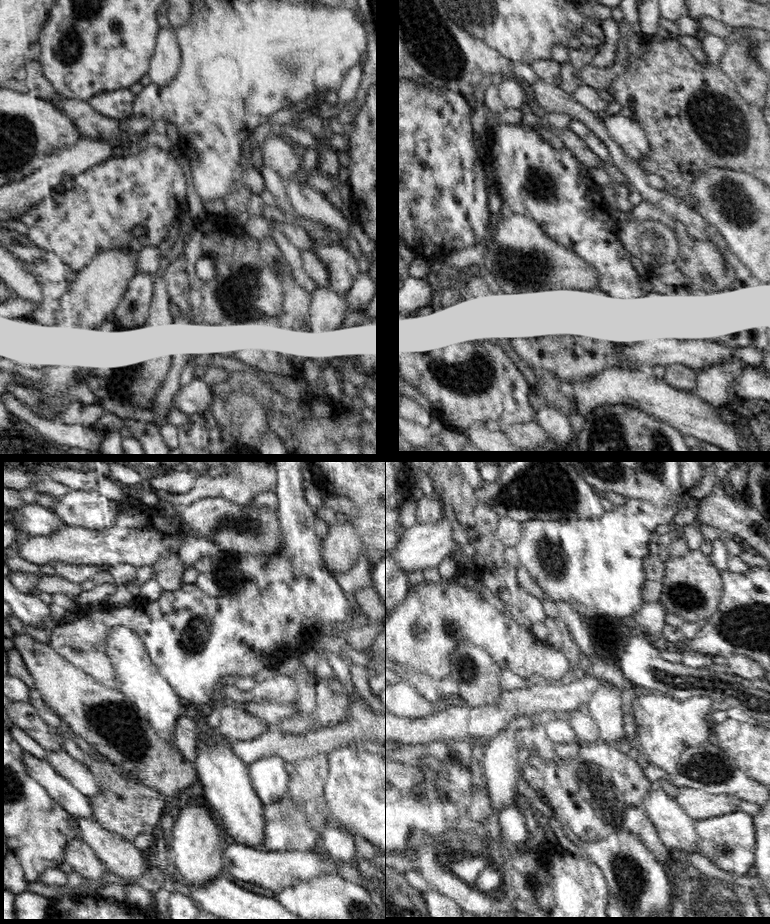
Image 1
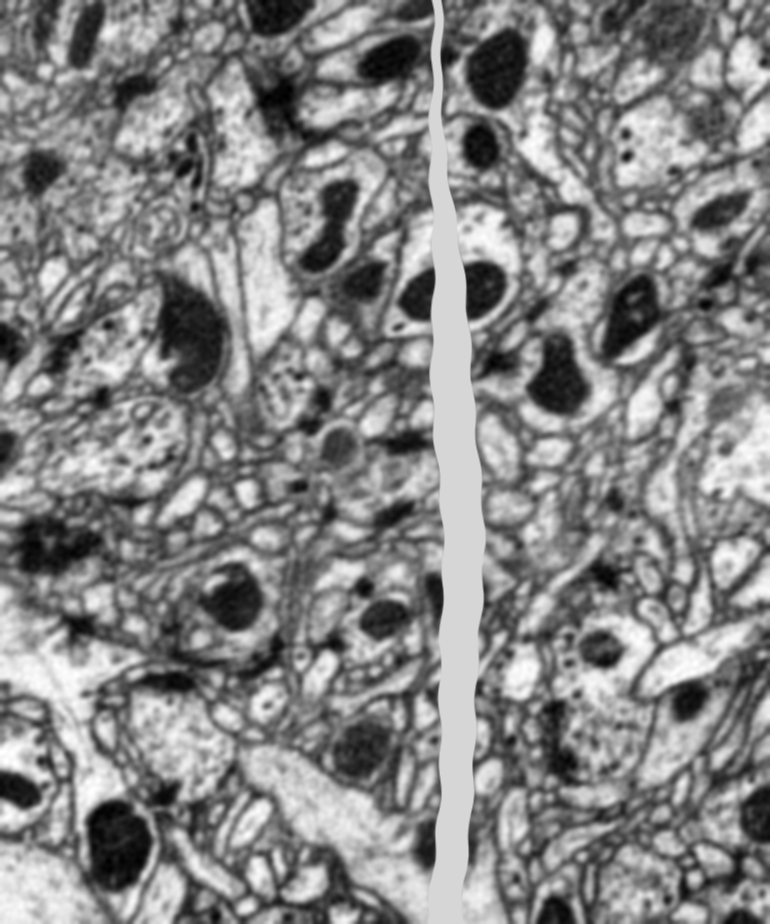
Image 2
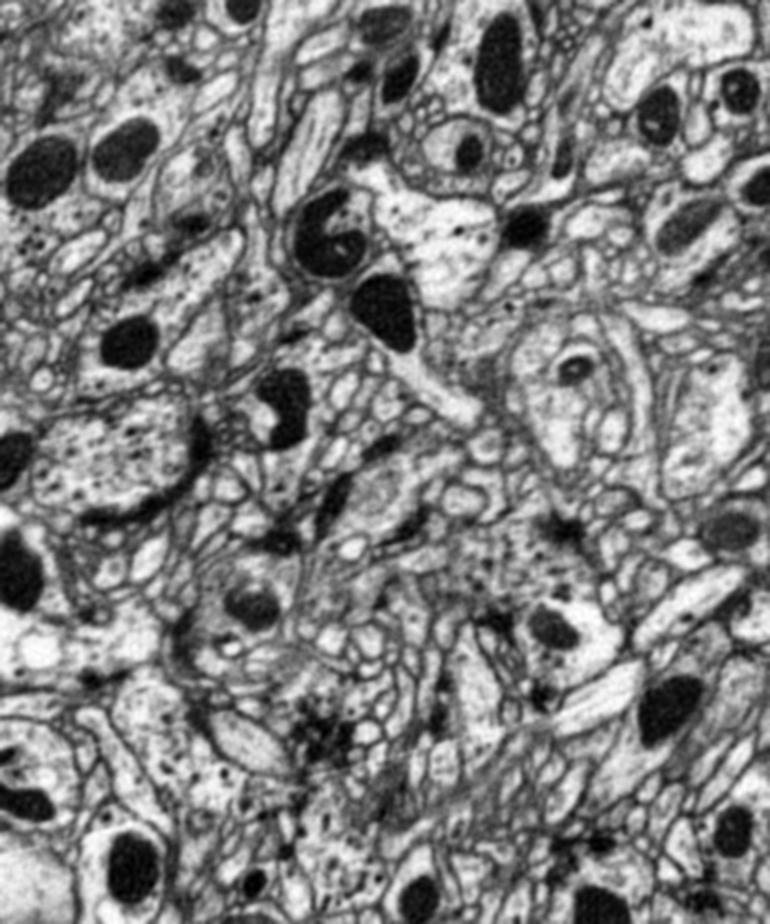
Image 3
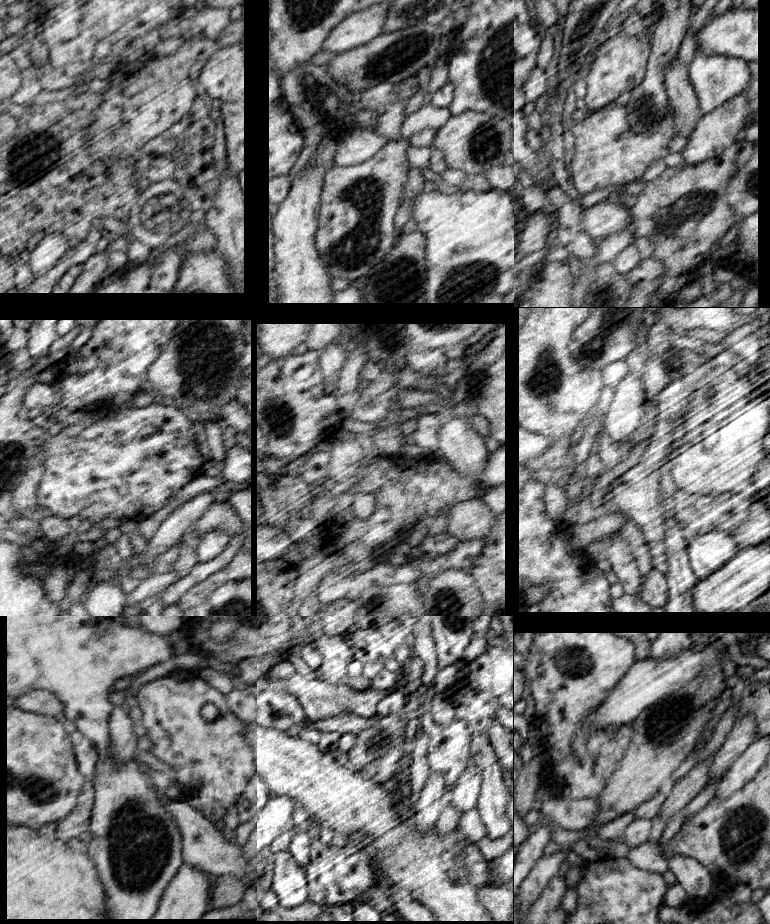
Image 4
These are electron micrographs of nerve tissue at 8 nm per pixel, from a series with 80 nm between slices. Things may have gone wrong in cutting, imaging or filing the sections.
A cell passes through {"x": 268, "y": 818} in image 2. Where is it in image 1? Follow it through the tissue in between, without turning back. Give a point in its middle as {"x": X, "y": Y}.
{"x": 10, "y": 271}

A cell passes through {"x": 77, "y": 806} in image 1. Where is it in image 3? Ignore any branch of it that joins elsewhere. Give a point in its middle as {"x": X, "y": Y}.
{"x": 744, "y": 751}

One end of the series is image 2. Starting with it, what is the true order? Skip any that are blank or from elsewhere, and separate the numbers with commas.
2, 4, 1, 3

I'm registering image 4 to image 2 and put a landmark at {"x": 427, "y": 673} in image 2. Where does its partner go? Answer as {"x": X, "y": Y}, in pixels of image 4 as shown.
{"x": 443, "y": 670}

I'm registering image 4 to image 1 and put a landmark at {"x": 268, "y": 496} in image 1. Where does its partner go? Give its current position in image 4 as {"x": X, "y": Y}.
{"x": 416, "y": 595}

